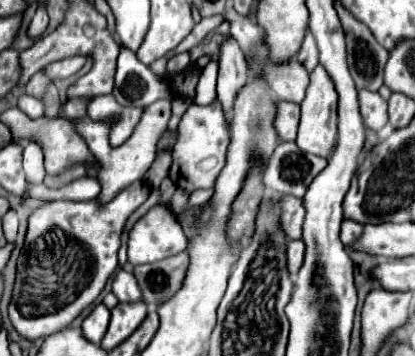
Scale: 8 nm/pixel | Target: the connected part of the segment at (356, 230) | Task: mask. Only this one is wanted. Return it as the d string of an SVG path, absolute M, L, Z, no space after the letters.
M350 219L342 221L342 229L340 229L340 241L344 241L344 245L350 245L350 241L358 239L358 235L362 233L362 225Z

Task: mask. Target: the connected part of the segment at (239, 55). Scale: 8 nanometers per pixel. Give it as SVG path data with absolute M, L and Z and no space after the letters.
M226 35L218 55L218 101L222 103L228 119L230 119L230 107L234 105L234 95L238 87L246 83L246 79L248 71L244 53L238 47L236 39L232 35Z

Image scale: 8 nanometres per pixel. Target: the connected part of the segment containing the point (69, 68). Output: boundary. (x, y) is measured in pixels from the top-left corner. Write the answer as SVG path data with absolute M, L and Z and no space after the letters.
M82 55L68 57L68 59L60 59L60 61L50 63L46 67L46 73L50 75L50 79L66 79L66 77L74 75L76 71L80 71L84 63L86 63L86 57L82 57Z

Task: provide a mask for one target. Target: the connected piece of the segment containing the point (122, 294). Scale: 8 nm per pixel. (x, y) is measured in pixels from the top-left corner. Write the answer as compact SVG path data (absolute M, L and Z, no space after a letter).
M120 269L112 281L112 293L118 297L120 303L130 303L130 301L138 301L140 299L140 291L138 291L138 283L134 279L132 273Z

